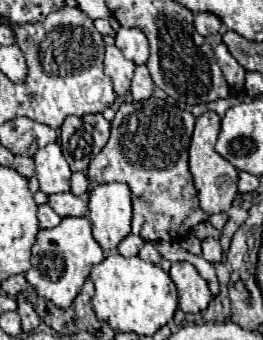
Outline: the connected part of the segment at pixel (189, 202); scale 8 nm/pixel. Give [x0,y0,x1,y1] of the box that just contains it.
[87,97,207,241]

